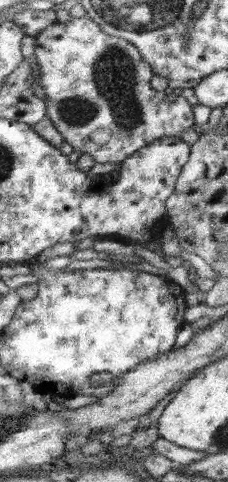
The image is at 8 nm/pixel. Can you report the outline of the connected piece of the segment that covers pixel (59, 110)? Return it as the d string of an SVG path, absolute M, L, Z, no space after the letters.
M90 16L73 17L70 22L66 23L56 22L42 30L42 32L35 37L35 41L37 44L35 47L35 57L32 62L38 67L38 75L36 75L36 77L30 76L30 83L34 83L34 81L41 83L47 94L44 100L47 103L47 117L52 119L54 125L56 125L60 133L65 137L65 141L71 143L77 153L91 155L98 163L121 164L126 161L126 159L130 159L137 151L142 150L143 147L150 145L150 143L161 140L166 136L181 136L184 131L188 131L188 129L192 129L193 125L196 125L194 113L192 113L193 105L190 105L190 101L188 101L184 95L177 94L176 92L168 94L152 89L150 81L152 81L152 77L154 77L154 70L152 70L151 63L144 60L141 51L132 45L132 43L128 42L128 40L104 31L103 28L100 27L100 24L96 23L96 20L93 20Z

